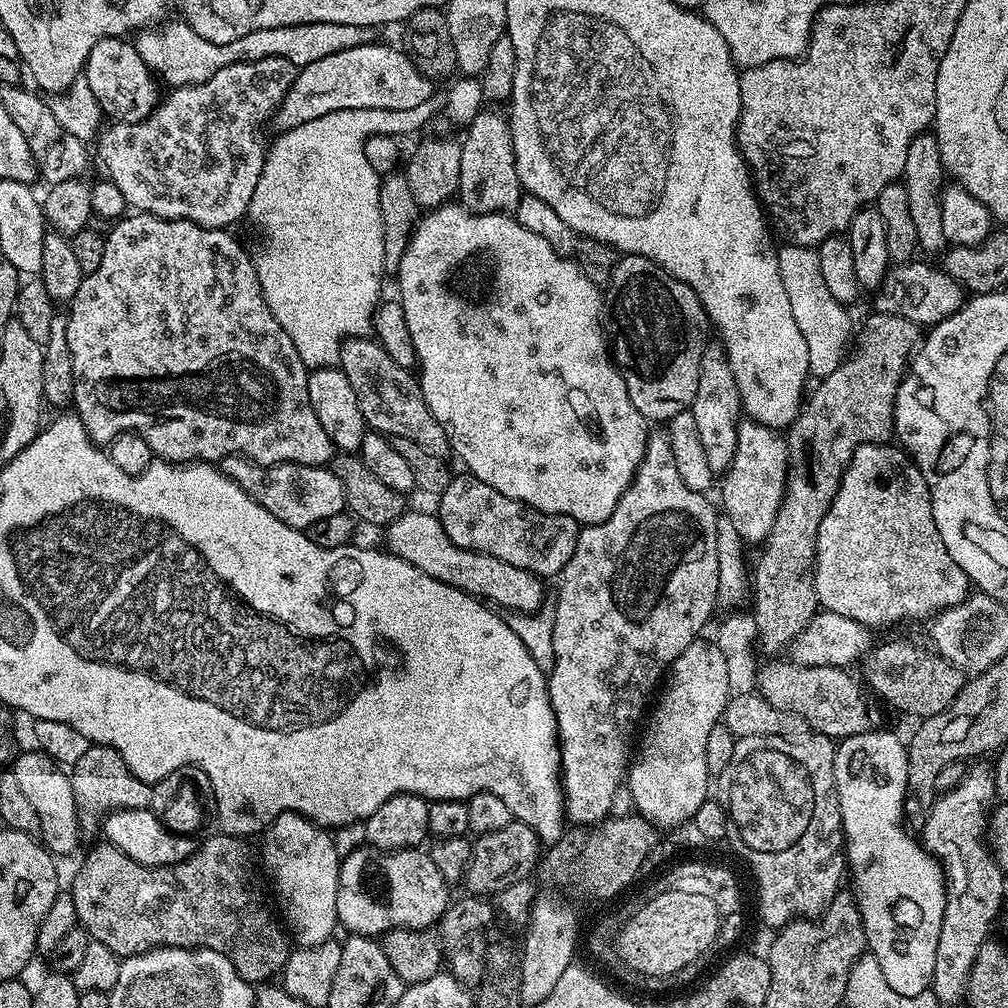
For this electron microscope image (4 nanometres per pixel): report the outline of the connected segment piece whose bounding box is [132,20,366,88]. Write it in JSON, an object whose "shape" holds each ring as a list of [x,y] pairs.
{"shape":[[[174,20],[161,28],[139,31],[132,40],[138,54],[142,55],[153,73],[169,83],[169,87],[188,84],[204,84],[224,66],[236,64],[262,56],[286,56],[296,58],[300,46],[322,46],[321,48],[352,47],[365,43],[365,29],[345,24],[296,24],[294,27],[271,27],[268,30],[256,30],[237,41],[228,43],[209,42],[195,33],[187,22]]]}

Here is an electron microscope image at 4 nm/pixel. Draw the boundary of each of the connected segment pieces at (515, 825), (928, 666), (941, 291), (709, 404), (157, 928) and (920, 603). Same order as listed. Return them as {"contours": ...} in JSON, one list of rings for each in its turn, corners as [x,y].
{"contours":[[[[513,819],[510,826],[502,826],[490,834],[479,837],[472,845],[472,860],[464,871],[463,887],[473,896],[491,897],[519,880],[529,879],[536,868],[536,855],[542,849],[542,841],[535,830],[521,820]]],[[[888,640],[885,644],[879,644],[877,643],[864,657],[862,678],[866,684],[868,682],[867,687],[872,687],[890,707],[897,708],[900,712],[909,712],[910,715],[916,716],[915,718],[933,716],[946,710],[946,706],[950,706],[950,702],[954,702],[954,698],[962,690],[966,679],[965,673],[954,667],[946,658],[942,658],[931,647],[923,648],[922,645],[911,644],[908,640]]],[[[900,262],[889,267],[888,275],[875,289],[875,311],[889,312],[892,316],[906,318],[917,326],[931,326],[942,322],[964,305],[965,289],[943,267],[917,262]]],[[[709,342],[702,354],[702,370],[698,370],[698,394],[690,411],[698,426],[698,435],[706,449],[712,472],[723,474],[728,471],[730,462],[738,450],[738,426],[742,419],[742,405],[738,394],[738,382],[734,382],[734,370],[726,358],[726,350],[719,342]]],[[[215,835],[205,844],[201,843],[187,860],[161,868],[142,866],[142,862],[126,858],[126,854],[114,845],[100,842],[81,862],[70,885],[79,927],[121,958],[137,956],[155,948],[209,948],[226,954],[241,978],[253,986],[271,981],[268,979],[275,972],[276,975],[283,973],[290,951],[289,937],[270,903],[257,853],[245,837]]],[[[891,443],[859,444],[842,474],[842,482],[834,494],[834,502],[822,518],[822,526],[818,526],[818,538],[816,539],[816,598],[819,607],[826,612],[842,614],[842,618],[854,618],[854,622],[865,624],[869,628],[886,628],[890,624],[898,624],[902,620],[931,621],[933,616],[953,608],[958,602],[962,602],[970,594],[970,581],[962,566],[950,558],[950,550],[946,550],[946,542],[942,542],[942,534],[938,534],[938,526],[934,522],[934,510],[932,509],[932,495],[928,493],[926,478],[922,478],[920,467],[916,461],[899,446]]]]}

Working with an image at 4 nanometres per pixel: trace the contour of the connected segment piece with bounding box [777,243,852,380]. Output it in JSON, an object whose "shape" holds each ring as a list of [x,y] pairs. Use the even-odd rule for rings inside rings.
{"shape":[[[787,243],[777,249],[777,258],[779,274],[789,295],[794,320],[806,340],[809,373],[815,379],[824,379],[838,368],[845,357],[852,336],[849,311],[827,289],[823,281],[820,255],[815,249]]]}

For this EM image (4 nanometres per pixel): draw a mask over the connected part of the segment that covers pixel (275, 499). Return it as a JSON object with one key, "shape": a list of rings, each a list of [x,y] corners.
{"shape":[[[226,456],[218,467],[226,473],[258,506],[270,510],[278,522],[291,528],[307,530],[314,522],[330,518],[346,508],[346,489],[328,466],[305,464],[256,464],[245,456]]]}

